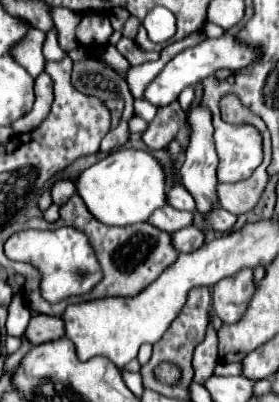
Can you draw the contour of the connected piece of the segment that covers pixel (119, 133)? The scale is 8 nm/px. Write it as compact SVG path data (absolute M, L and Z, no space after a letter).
M123 116L123 122L119 122L119 126L115 130L111 130L103 142L101 142L101 152L111 152L113 148L119 148L123 146L127 140L129 140L129 130L127 130L127 122L131 120L133 116Z

